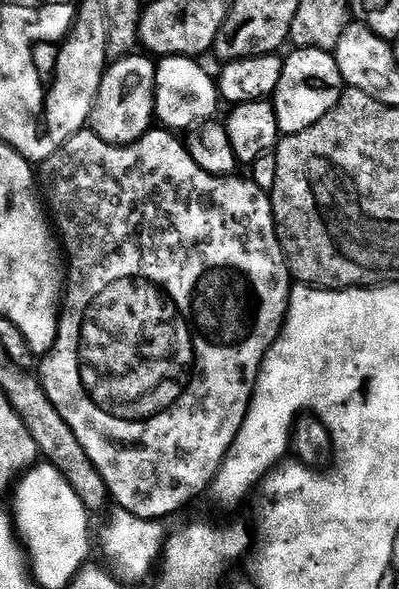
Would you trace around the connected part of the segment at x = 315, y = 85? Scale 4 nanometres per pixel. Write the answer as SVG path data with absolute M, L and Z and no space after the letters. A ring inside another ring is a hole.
M294 49L291 52L291 57L288 56L283 60L282 63L282 74L280 75L280 83L278 84L278 90L272 94L272 104L274 110L276 111L276 115L278 116L278 127L279 130L283 134L289 135L291 133L299 133L300 131L304 131L308 127L312 127L320 120L324 115L328 115L332 110L337 109L338 101L341 100L342 94L344 92L344 82L342 76L340 75L340 67L336 63L336 59L334 58L333 52L324 50L324 49Z

